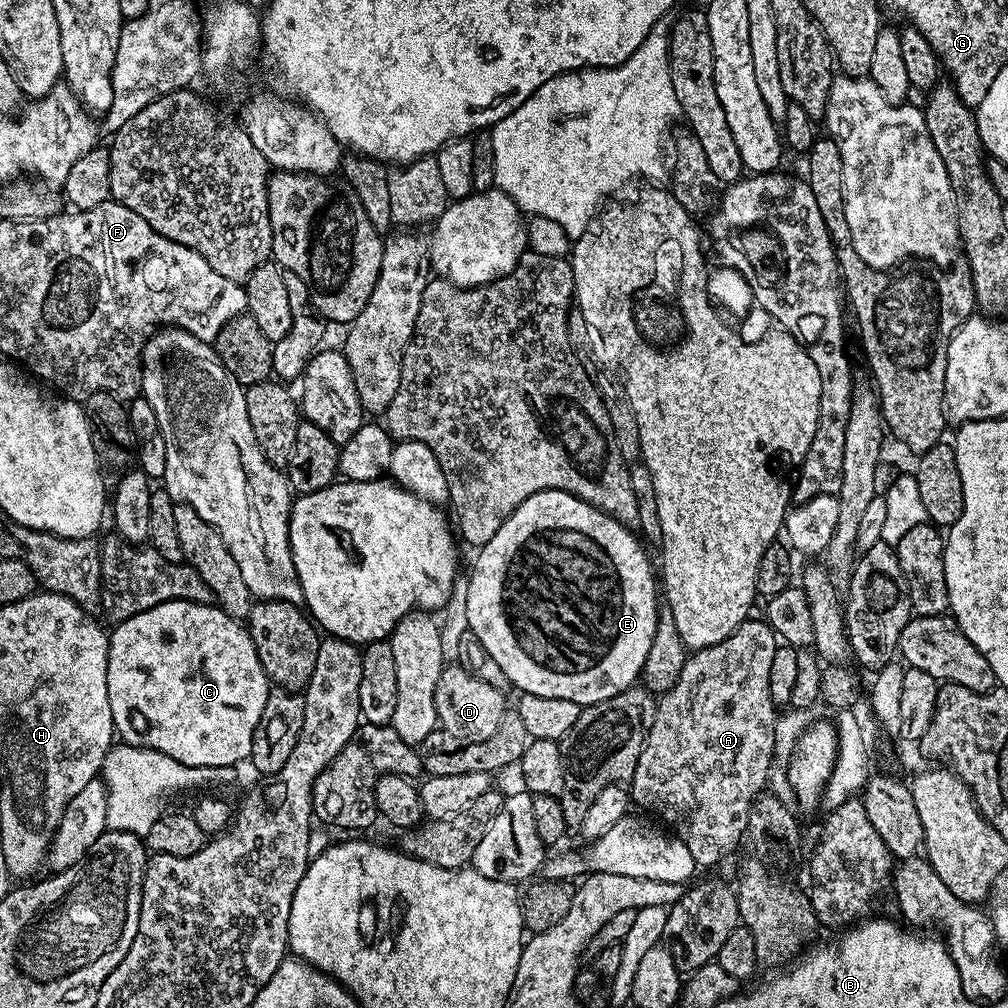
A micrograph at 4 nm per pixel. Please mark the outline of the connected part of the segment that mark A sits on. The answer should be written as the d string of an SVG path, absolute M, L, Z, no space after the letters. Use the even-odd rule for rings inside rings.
M749 618L722 642L695 649L685 659L674 686L659 697L652 724L638 754L630 781L630 796L635 807L637 804L653 812L661 825L669 824L675 839L690 850L690 858L694 858L701 869L718 863L723 852L730 851L742 840L752 799L767 785L764 783L776 751L778 712L770 698L770 662L777 647L778 637L771 626L763 619Z

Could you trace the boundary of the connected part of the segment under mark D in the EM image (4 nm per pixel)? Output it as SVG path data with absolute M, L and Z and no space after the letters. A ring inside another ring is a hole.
M449 663L438 678L434 694L437 725L461 745L486 742L486 738L490 738L490 734L498 730L498 722L502 722L506 711L504 699L505 693L494 690L494 686L486 686L486 682L474 678L459 663Z

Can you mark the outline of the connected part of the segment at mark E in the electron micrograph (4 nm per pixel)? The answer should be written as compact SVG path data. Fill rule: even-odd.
M546 490L526 498L510 518L486 542L486 546L475 553L476 565L472 568L472 577L468 580L468 593L464 596L464 616L468 619L467 631L473 632L486 646L486 654L502 666L509 685L513 689L520 688L521 693L542 694L542 698L566 698L566 702L574 702L581 706L597 704L606 698L614 698L622 690L633 687L641 679L646 662L646 654L650 654L650 642L654 642L654 630L658 615L658 572L652 569L648 561L648 552L643 548L641 537L631 528L619 524L610 518L601 508L587 504L568 492Z

